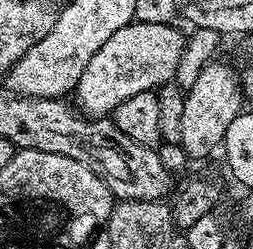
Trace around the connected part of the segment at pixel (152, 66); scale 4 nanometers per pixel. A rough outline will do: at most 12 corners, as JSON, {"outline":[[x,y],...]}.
{"outline":[[134,20],[73,88],[87,118],[175,78],[186,36]]}

